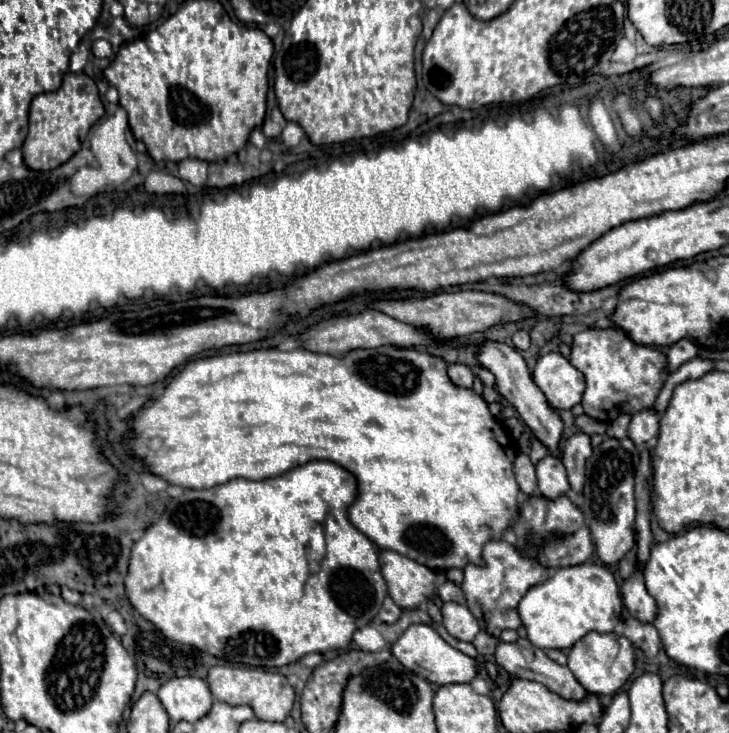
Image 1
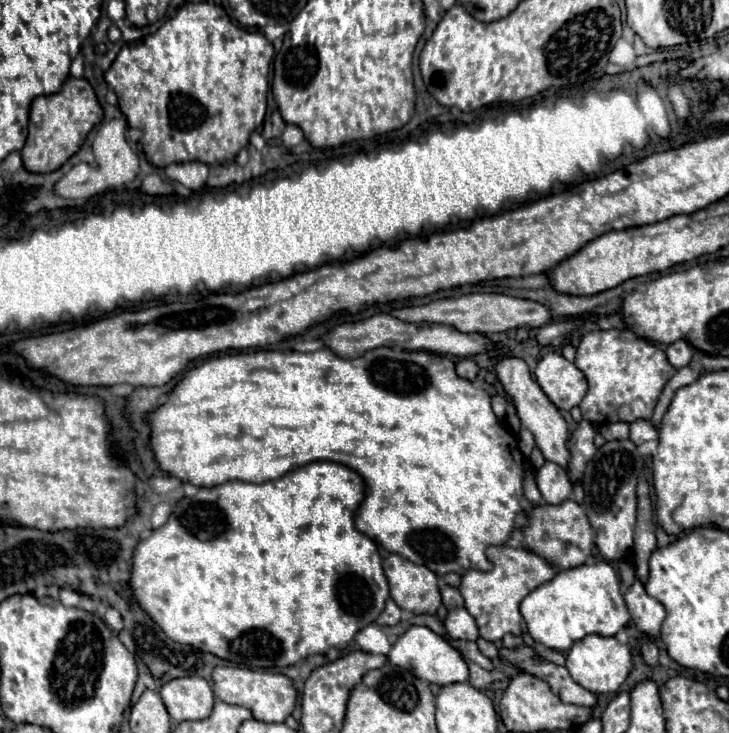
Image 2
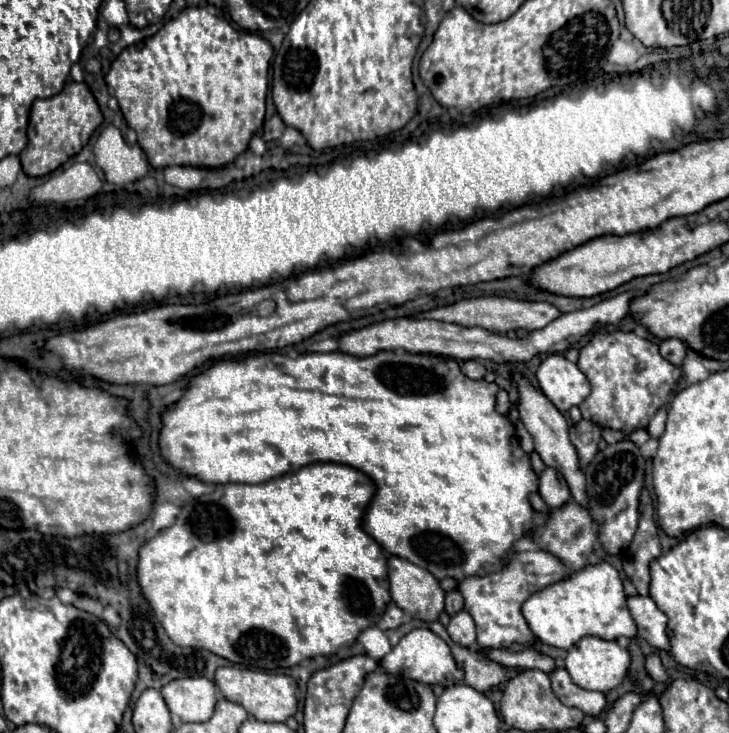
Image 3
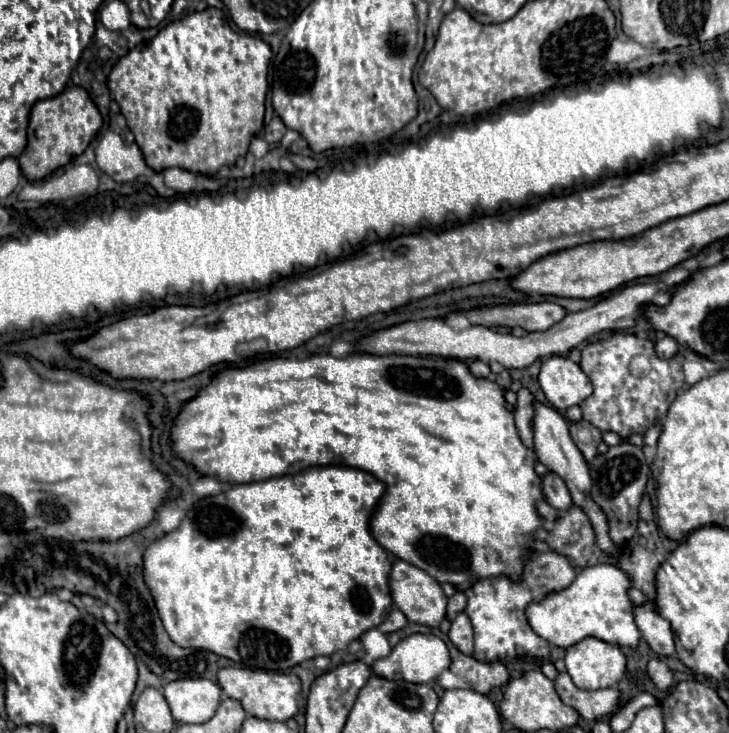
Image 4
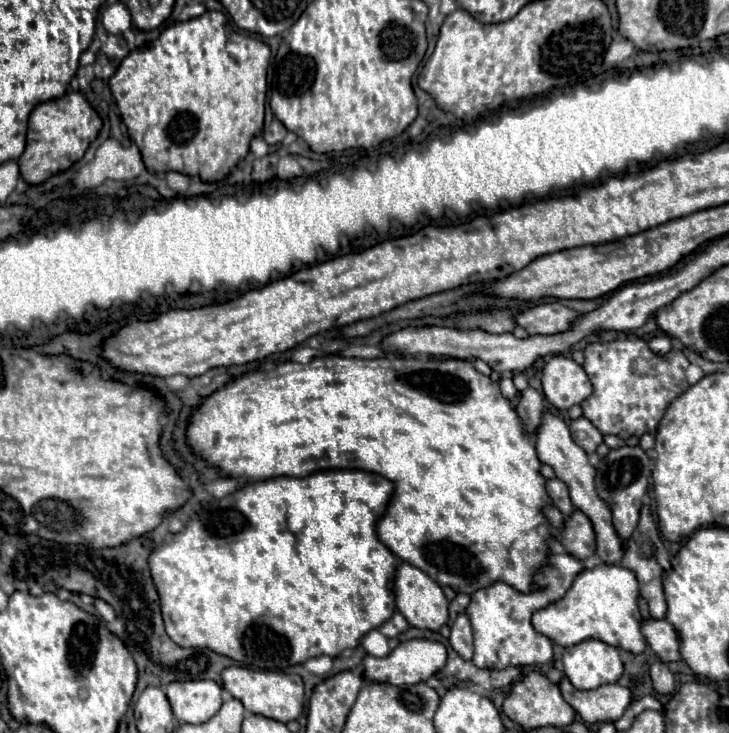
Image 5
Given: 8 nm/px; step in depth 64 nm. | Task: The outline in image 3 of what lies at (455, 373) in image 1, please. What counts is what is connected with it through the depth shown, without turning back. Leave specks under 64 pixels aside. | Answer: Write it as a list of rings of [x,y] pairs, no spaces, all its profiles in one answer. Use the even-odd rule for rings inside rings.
[[[468,360],[468,362],[462,364],[462,372],[464,372],[468,378],[478,380],[478,378],[484,378],[486,368],[484,368],[484,364],[480,364],[478,360]]]

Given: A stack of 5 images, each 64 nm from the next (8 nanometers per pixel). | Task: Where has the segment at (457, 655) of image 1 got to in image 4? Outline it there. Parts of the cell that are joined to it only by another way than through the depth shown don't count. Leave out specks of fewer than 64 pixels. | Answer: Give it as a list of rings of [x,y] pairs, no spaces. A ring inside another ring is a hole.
[[[412,634],[398,642],[398,646],[392,648],[392,652],[386,658],[374,660],[370,664],[372,672],[386,680],[406,680],[414,684],[426,684],[430,680],[436,680],[444,670],[450,668],[450,654],[446,644],[434,636],[434,634]]]

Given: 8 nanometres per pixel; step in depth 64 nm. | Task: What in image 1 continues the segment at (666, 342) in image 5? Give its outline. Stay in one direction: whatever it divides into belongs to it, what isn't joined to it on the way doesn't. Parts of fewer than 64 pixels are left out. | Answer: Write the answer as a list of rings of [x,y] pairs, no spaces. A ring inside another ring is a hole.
[[[680,340],[668,348],[668,354],[666,354],[668,356],[668,368],[674,372],[684,362],[696,358],[696,354],[698,354],[698,346],[692,344],[692,340]]]

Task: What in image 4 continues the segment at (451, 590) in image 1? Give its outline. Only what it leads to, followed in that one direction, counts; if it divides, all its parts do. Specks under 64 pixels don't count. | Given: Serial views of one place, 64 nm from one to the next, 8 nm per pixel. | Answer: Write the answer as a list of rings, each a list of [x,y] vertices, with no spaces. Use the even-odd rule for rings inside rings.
[[[456,592],[450,600],[448,600],[448,620],[452,622],[456,618],[458,612],[462,612],[466,608],[466,594],[464,592]]]

